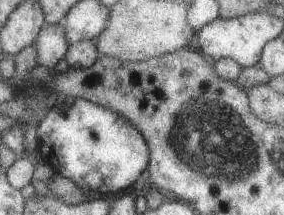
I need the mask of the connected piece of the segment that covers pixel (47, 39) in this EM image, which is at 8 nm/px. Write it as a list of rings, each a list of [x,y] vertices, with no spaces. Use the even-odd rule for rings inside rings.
[[[45,24],[35,40],[38,65],[52,70],[65,57],[69,45],[62,24]]]

